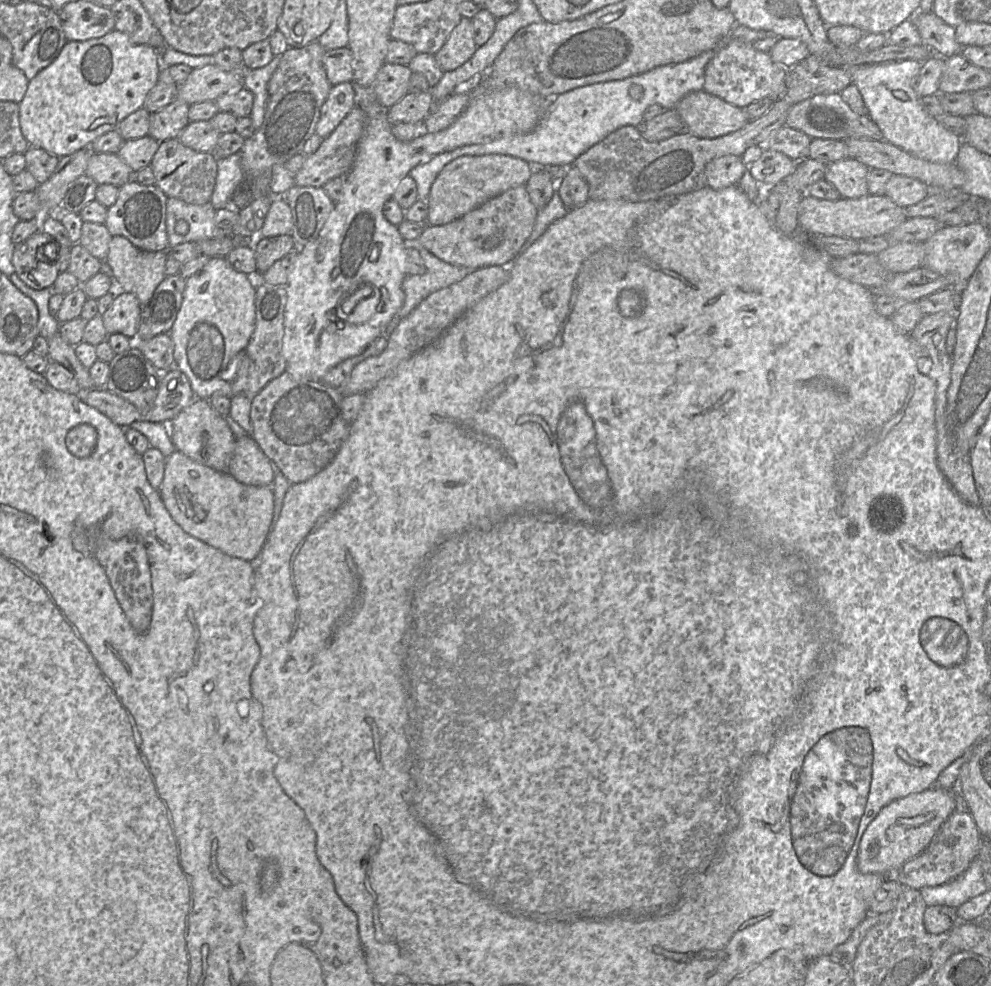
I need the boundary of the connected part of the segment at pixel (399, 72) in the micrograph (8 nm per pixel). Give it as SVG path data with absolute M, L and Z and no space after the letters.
M383 64L372 84L376 100L385 108L399 102L408 93L411 75L408 65Z

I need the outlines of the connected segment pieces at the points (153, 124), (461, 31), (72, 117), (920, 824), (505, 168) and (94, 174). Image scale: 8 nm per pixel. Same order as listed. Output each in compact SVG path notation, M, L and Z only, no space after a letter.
M175 100L164 108L150 113L148 136L159 142L176 139L190 123L189 107L189 104L181 100Z
M462 17L434 57L438 67L443 72L449 72L467 62L477 48L472 20Z
M115 29L100 38L67 41L58 57L28 83L24 98L19 103L22 134L29 146L43 149L59 158L88 148L96 138L117 131L118 125L127 116L143 107L163 67L156 49L135 44L127 34Z
M938 786L890 802L871 821L861 837L856 859L858 871L863 874L895 873L927 848L941 825L954 811L954 791Z
M501 154L462 156L454 159L442 168L430 188L426 223L432 226L445 225L508 189L525 185L534 168L521 158Z
M93 153L85 171L85 175L99 185L110 184L117 187L132 180L135 173L117 154L111 153Z

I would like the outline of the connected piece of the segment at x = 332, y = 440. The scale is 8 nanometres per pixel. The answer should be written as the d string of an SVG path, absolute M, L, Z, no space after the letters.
M287 371L251 397L252 437L293 484L306 481L336 456L349 434L341 402L344 394L318 379L295 379Z

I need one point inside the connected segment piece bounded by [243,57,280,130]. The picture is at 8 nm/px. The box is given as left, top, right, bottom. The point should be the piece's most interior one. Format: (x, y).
(256, 81)

